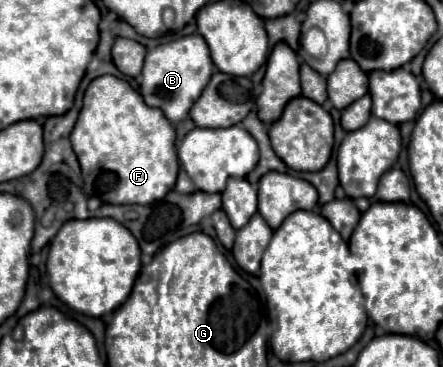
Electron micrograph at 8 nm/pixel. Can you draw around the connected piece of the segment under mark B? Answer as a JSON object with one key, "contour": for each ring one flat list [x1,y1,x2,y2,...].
{"contour":[[199,34,183,36,169,44,157,46,153,52,145,56,145,66,141,71,143,76,141,94,149,106,163,110,163,114,171,122,185,120,189,114,189,108,201,96,211,74,213,74,213,62,203,36]]}

